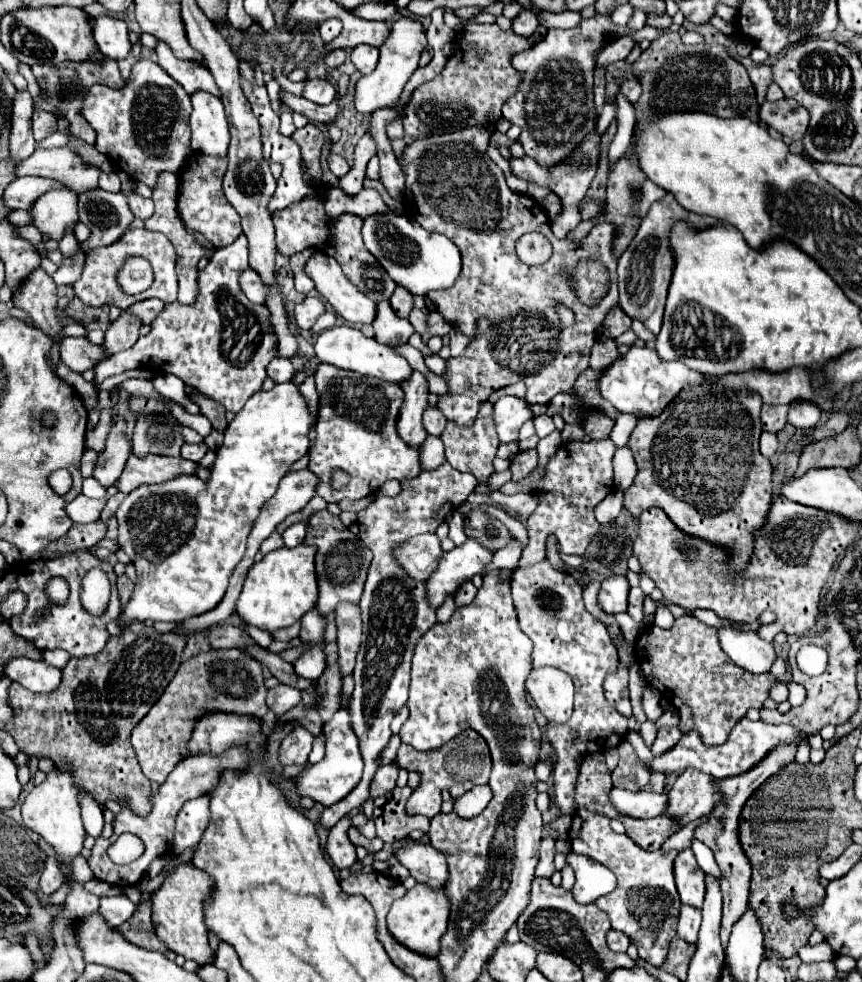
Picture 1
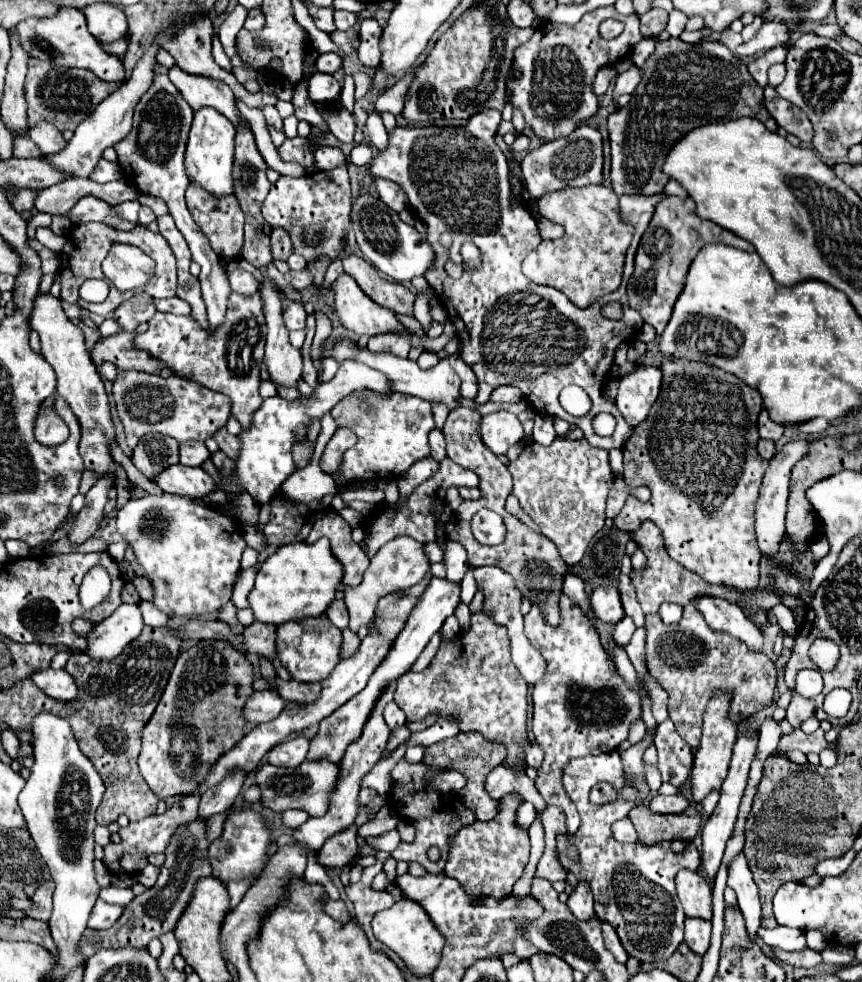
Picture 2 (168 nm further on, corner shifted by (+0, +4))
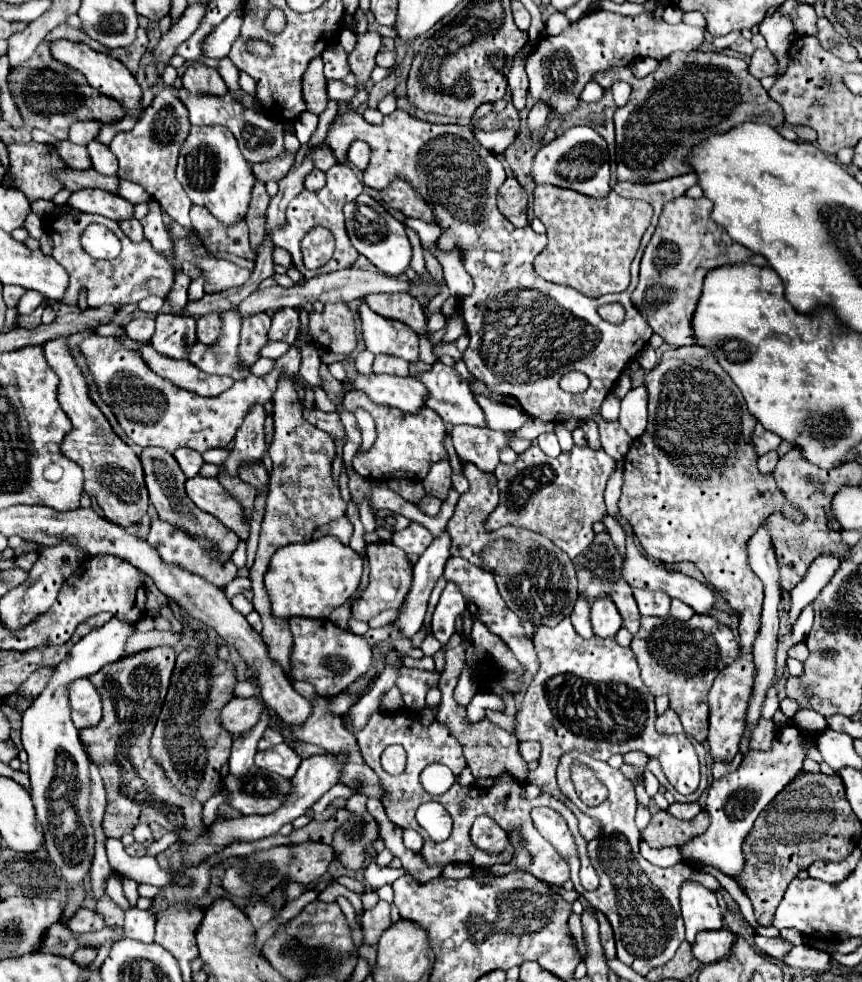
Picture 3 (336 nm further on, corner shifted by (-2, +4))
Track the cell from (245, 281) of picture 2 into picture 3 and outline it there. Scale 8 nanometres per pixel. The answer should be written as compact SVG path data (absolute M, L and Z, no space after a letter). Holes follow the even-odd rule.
M214 256L198 258L196 266L200 266L202 274L206 276L204 292L222 292L234 286L242 286L250 278L250 270L240 268L230 260L222 260Z

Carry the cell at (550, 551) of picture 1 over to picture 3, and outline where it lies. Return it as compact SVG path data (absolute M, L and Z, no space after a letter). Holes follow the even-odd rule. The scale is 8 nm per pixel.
M578 596L570 618L572 618L574 630L582 638L594 638L594 630L592 630L592 624L590 624L590 604L588 604L588 600L584 600L584 596Z

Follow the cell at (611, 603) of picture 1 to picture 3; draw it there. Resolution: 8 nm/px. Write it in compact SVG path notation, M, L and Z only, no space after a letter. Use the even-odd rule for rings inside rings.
M598 598L592 604L590 618L592 618L594 634L600 638L614 636L622 628L620 612L616 612L616 604L612 604L612 600L608 600L608 598Z

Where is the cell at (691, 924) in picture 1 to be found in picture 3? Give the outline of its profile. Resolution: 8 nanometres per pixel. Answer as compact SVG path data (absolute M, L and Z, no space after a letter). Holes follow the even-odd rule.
M728 930L700 932L700 936L696 936L696 944L692 944L692 954L702 964L712 964L730 952L732 942L734 942L734 936Z

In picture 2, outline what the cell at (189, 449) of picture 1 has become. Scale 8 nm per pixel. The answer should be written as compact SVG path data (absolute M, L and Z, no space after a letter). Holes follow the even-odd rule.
M182 442L180 444L180 464L200 466L208 458L210 458L210 452L204 446L204 442Z

